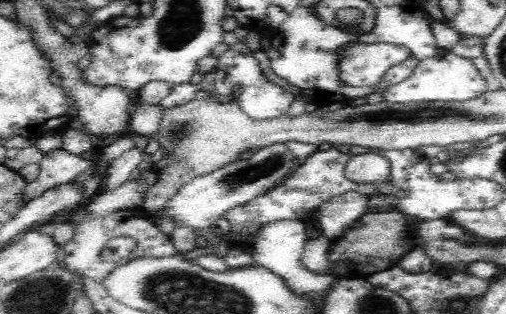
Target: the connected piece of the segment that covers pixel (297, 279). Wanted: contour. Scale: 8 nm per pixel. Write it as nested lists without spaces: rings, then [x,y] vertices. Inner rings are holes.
[[[301,220],[281,221],[280,223],[271,223],[257,234],[251,250],[254,263],[263,265],[279,276],[285,277],[285,281],[292,289],[299,293],[320,294],[329,291],[329,288],[335,284],[337,278],[331,276],[321,276],[309,272],[302,263],[302,252],[309,238],[306,232],[305,222]]]

